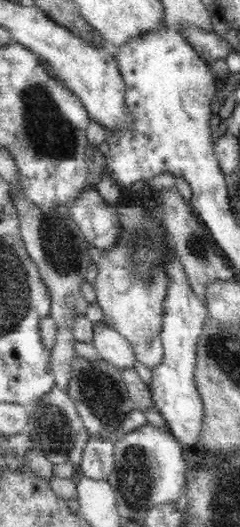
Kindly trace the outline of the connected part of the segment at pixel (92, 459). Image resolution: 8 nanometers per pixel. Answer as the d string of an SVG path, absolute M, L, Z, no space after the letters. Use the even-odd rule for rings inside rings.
M89 439L79 463L84 475L91 480L109 482L109 476L114 472L113 449L113 444Z

